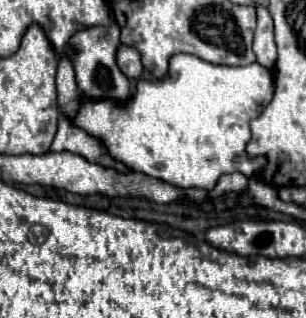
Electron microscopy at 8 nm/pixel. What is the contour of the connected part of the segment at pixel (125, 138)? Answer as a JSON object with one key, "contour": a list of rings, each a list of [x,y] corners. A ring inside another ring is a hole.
{"contour":[[[179,53],[171,57],[169,75],[163,81],[139,79],[137,91],[123,105],[83,101],[73,123],[99,137],[111,157],[123,161],[133,171],[183,189],[213,189],[223,173],[239,169],[253,177],[265,165],[265,159],[249,161],[245,145],[251,139],[249,121],[261,113],[271,97],[271,73],[259,63],[227,67]],[[237,155],[239,163],[235,161]]]}

